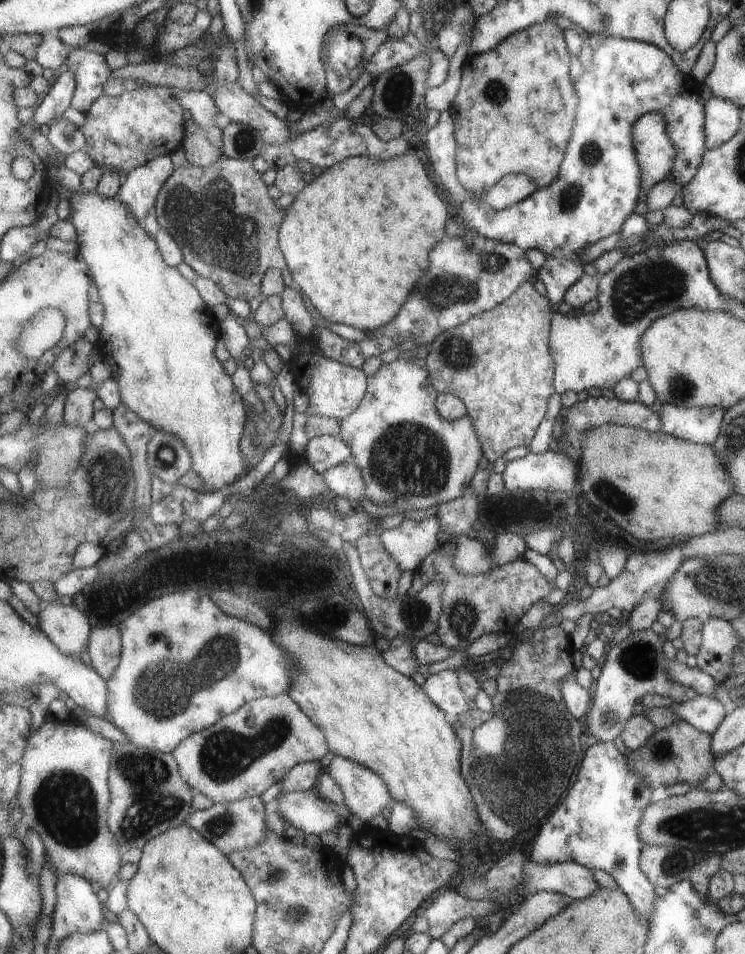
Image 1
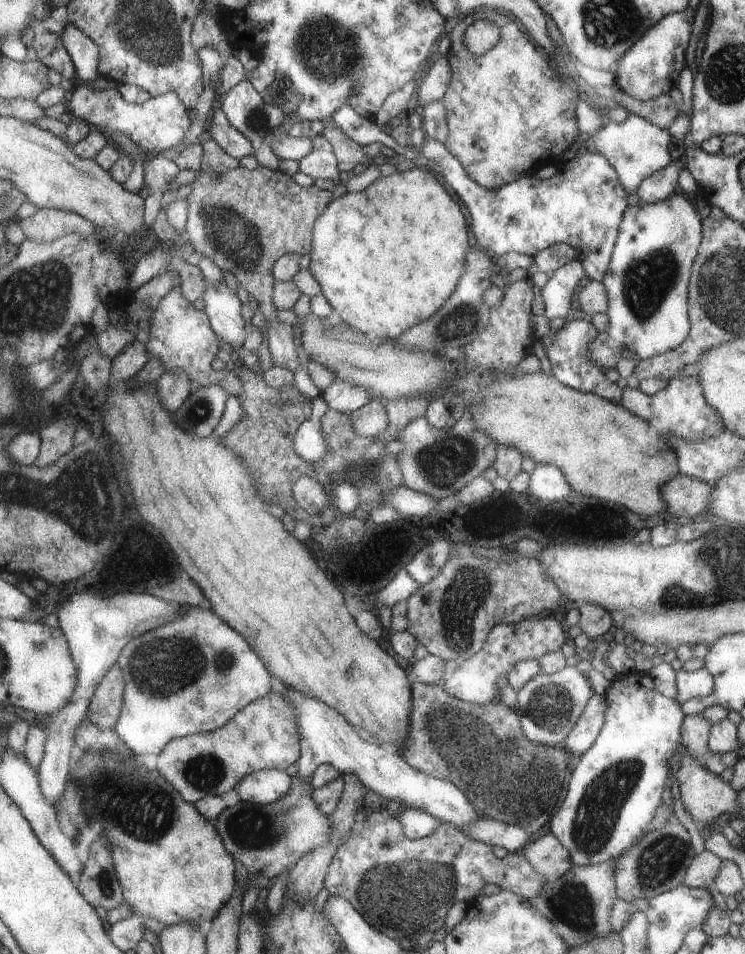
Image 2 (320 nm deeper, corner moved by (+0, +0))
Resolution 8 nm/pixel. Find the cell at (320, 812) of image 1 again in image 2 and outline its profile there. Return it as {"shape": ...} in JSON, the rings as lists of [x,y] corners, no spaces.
{"shape":[[[261,770],[245,776],[243,782],[235,789],[240,801],[253,804],[273,804],[275,800],[289,794],[293,788],[294,778],[281,770]]]}

